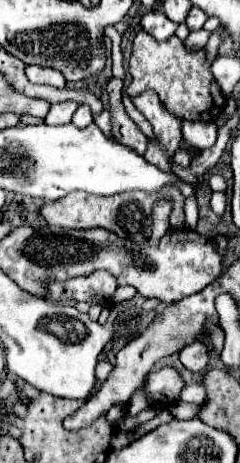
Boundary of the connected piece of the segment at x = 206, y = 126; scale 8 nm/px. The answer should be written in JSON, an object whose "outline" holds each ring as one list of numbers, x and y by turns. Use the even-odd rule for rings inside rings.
{"outline":[[182,121,182,139,196,147,196,149,206,149,216,141,216,123,194,123,194,121]]}

